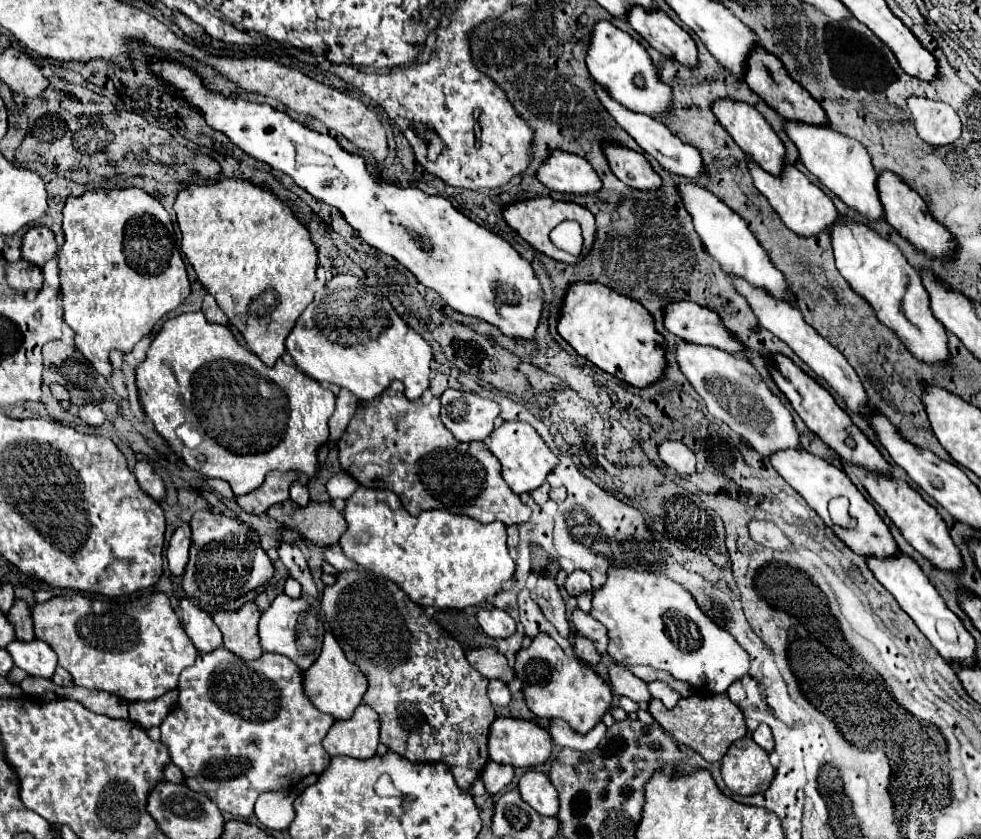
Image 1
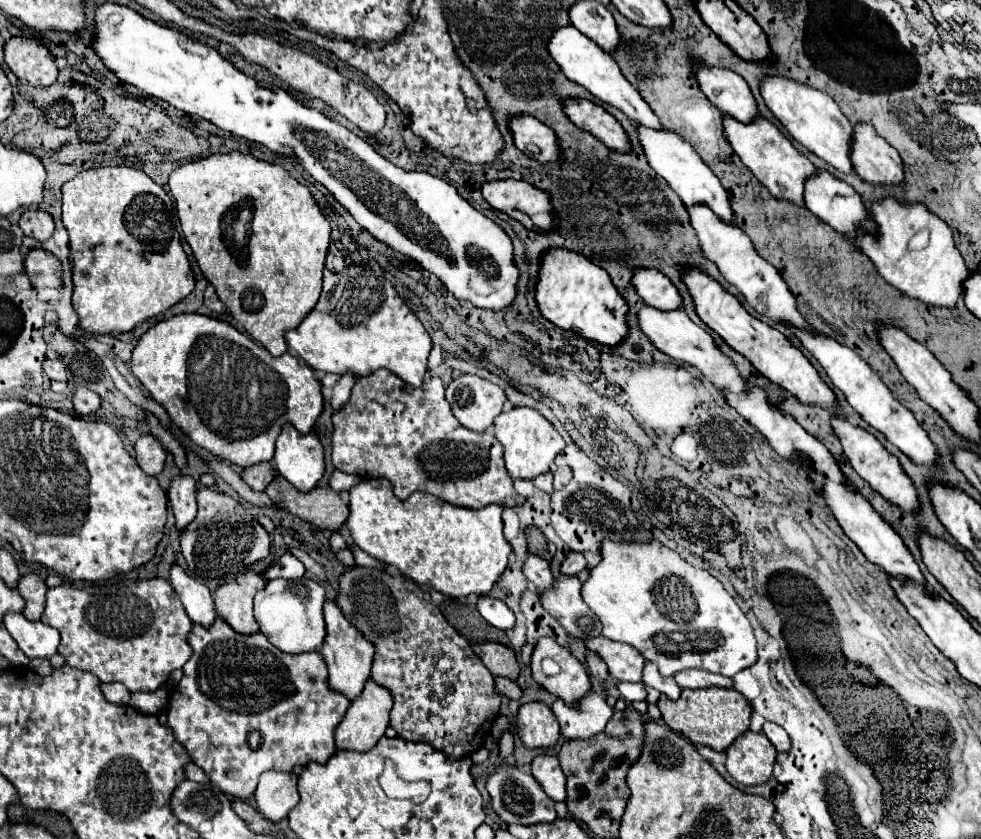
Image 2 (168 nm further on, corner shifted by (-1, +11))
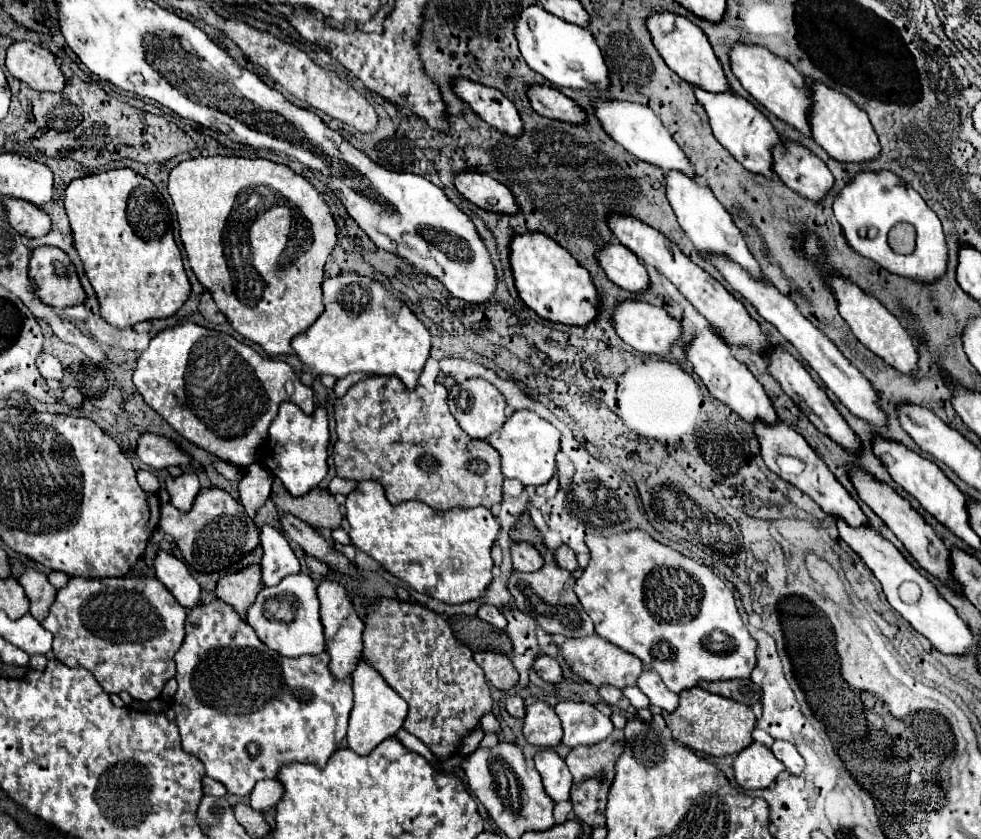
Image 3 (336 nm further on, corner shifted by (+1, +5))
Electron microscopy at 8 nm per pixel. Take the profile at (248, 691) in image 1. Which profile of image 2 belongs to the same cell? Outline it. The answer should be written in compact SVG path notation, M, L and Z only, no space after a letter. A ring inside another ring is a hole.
M220 616L208 628L194 624L186 640L192 656L184 664L184 676L170 700L168 724L176 740L186 746L192 762L210 776L212 784L234 798L246 800L254 794L258 776L266 770L292 772L294 766L308 762L328 762L336 752L334 730L342 722L350 700L330 690L326 662L320 652L284 654L274 648L264 634L238 634Z

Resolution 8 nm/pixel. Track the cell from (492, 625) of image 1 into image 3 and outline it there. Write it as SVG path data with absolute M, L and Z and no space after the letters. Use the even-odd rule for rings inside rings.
M482 604L482 606L478 608L478 616L480 616L484 622L496 626L498 630L506 630L506 624L508 624L508 622L506 622L506 618L502 616L502 612L500 612L496 606Z

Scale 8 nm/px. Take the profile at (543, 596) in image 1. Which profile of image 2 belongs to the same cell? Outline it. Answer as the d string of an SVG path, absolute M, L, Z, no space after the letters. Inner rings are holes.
M530 554L524 562L524 568L522 568L524 576L538 588L538 590L544 590L548 586L552 586L554 582L554 576L550 572L550 564L548 560L536 556L536 554Z

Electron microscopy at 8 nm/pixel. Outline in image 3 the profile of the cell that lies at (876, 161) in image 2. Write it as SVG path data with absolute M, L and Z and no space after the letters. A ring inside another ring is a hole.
M810 84L814 92L814 108L810 114L810 126L814 132L814 140L838 162L848 164L862 164L876 160L880 156L880 142L878 136L866 116L864 110L860 110L850 98L846 98L838 90L830 90L824 84Z

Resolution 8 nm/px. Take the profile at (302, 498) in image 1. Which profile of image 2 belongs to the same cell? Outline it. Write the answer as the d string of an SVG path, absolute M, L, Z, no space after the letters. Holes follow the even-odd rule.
M284 426L276 440L274 464L278 474L296 490L312 490L326 470L320 436L314 430L310 434L296 434L294 426Z

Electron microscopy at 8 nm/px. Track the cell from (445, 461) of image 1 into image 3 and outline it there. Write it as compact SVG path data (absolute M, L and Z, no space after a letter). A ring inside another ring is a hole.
M368 376L364 380L360 380L358 384L354 384L342 398L338 398L334 402L334 418L336 418L336 434L338 440L334 444L334 464L336 464L336 474L340 478L352 478L352 480L376 480L382 484L382 488L386 490L386 498L392 504L400 504L406 500L420 500L428 506L432 506L434 510L452 510L452 508L476 508L476 506L484 506L484 508L492 508L494 504L502 502L502 482L504 476L500 472L500 454L486 442L486 440L474 440L470 438L456 422L456 418L450 414L448 410L448 402L446 402L446 388L442 384L436 384L436 388L432 392L428 392L424 386L416 386L416 390L408 390L402 380L398 380L396 376Z

